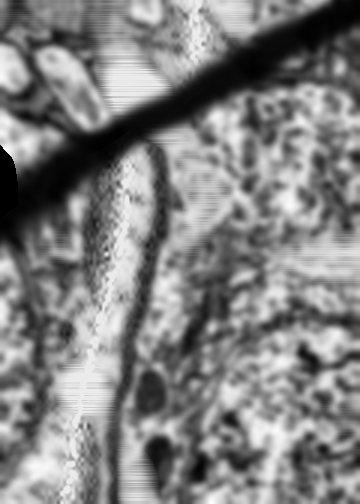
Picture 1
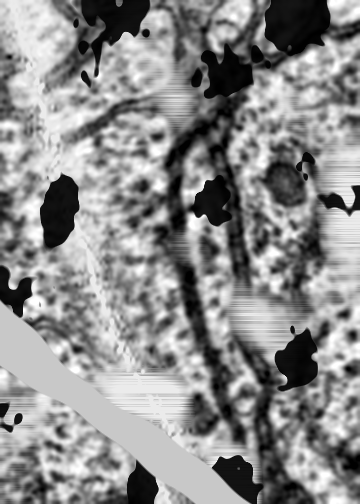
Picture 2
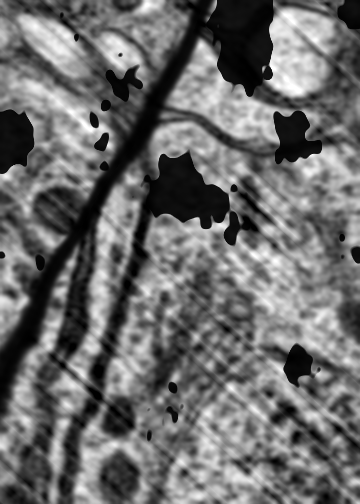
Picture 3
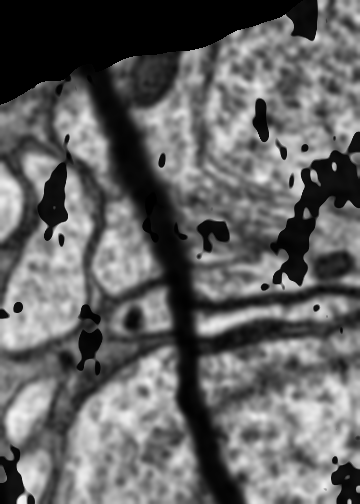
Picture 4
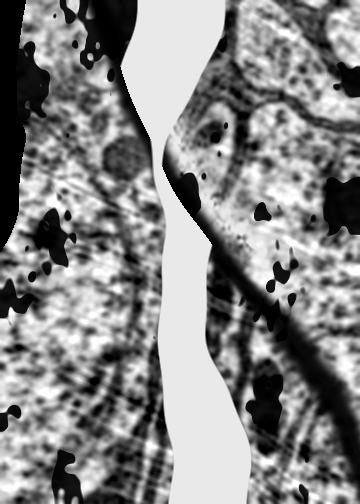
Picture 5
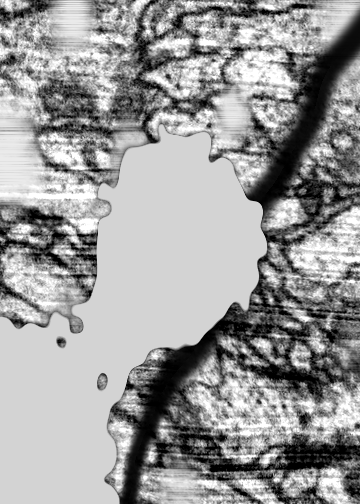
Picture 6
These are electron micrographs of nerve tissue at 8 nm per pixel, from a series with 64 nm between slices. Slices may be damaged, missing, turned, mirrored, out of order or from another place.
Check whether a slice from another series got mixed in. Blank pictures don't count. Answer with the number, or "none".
6

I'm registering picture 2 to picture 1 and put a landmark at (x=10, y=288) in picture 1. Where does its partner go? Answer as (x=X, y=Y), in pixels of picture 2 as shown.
(x=320, y=302)

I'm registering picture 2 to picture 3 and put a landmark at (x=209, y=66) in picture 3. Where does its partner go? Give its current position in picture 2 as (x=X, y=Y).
(x=107, y=55)

